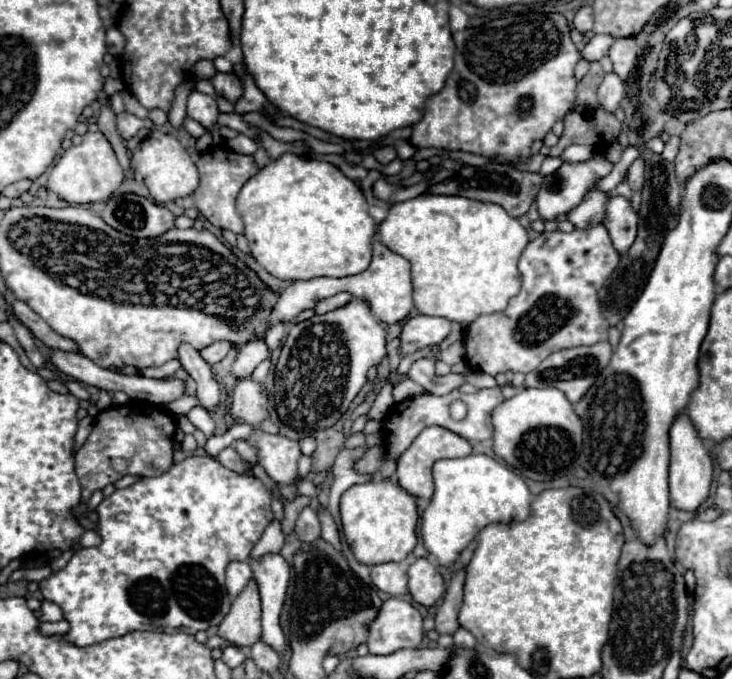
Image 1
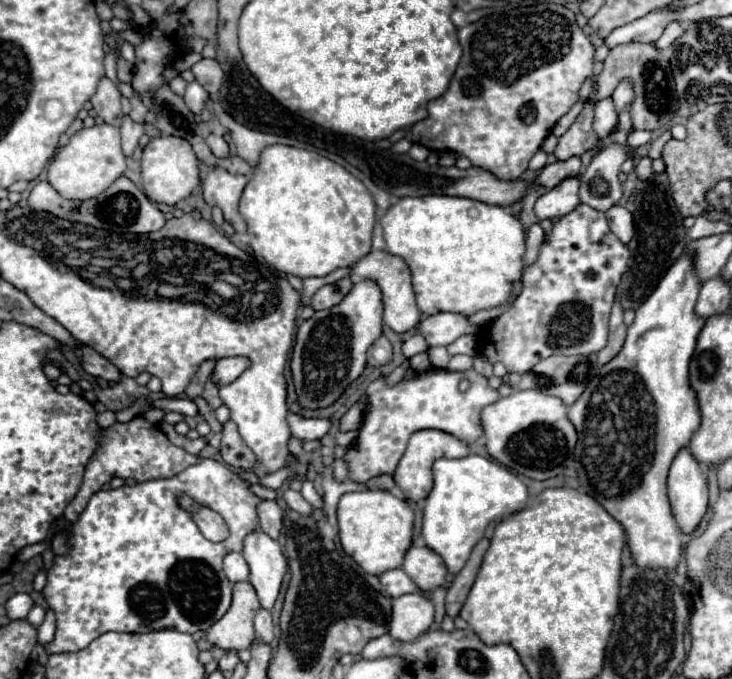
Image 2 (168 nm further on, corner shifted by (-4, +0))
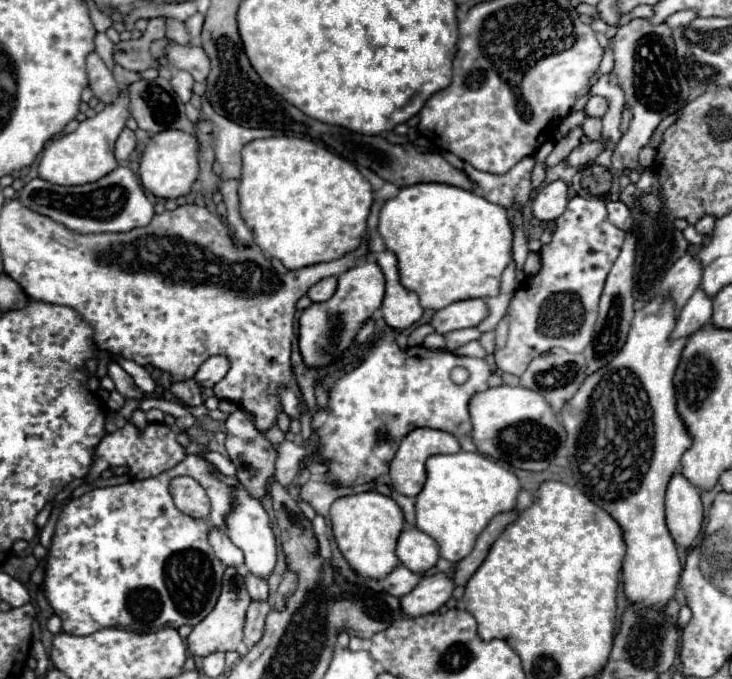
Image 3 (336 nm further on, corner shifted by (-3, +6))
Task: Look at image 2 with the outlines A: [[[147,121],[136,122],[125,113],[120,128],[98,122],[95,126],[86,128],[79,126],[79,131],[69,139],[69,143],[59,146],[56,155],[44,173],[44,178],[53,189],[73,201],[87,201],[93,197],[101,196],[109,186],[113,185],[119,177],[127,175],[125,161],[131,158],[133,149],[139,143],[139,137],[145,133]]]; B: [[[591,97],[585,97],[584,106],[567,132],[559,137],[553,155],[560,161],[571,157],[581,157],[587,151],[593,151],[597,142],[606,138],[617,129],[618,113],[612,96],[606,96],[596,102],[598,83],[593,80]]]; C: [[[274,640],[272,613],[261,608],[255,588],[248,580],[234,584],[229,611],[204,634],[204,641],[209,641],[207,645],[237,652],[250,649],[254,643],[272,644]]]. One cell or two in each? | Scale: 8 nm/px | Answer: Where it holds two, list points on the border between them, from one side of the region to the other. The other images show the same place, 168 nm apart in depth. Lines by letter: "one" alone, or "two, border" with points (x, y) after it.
A: two, border (120, 128), (119, 140), (121, 149), (128, 157)
B: two, border (596, 102), (593, 111), (592, 129), (599, 139)
C: two, border (260, 607), (253, 620), (253, 640), (255, 642)

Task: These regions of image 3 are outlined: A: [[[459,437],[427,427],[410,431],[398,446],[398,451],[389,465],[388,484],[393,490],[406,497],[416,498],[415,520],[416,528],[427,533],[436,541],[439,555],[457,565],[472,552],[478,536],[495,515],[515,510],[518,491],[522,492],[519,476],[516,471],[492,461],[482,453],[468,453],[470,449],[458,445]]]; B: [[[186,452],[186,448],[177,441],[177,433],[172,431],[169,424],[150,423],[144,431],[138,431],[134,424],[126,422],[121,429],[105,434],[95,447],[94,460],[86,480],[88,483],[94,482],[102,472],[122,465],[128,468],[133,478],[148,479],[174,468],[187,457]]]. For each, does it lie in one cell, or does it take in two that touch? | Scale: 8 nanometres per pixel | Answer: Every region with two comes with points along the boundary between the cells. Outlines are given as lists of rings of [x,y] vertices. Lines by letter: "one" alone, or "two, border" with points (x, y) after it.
A: two, border (463, 448), (452, 453), (432, 454), (425, 461), (425, 481), (415, 497)
B: one

